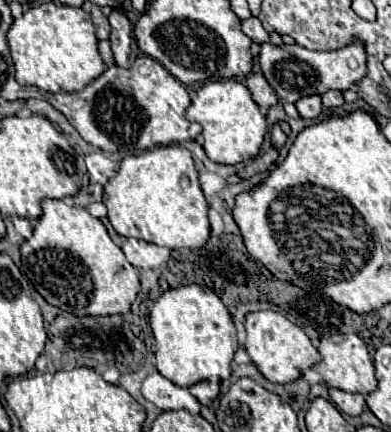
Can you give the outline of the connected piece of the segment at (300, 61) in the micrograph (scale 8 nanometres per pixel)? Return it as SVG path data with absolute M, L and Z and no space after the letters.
M271 42L261 44L261 72L277 92L281 102L297 102L303 96L321 94L325 90L347 90L365 76L365 50L353 42L337 52L313 52L303 46L273 46Z

